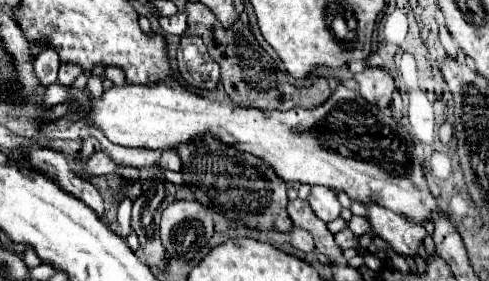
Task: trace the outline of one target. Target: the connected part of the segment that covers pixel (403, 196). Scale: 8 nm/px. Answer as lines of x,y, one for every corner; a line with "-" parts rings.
177,76
165,78
153,86
111,86
103,90
99,98
95,98
87,88
77,90
73,84
69,86
69,102
75,104
73,116
69,120
83,120
87,126
99,128
107,140
127,148
147,148
147,150
173,150
179,144
189,144
199,138
215,138
225,146
231,146
239,152
249,152
263,160
273,172
285,182
301,182
309,186
327,186
335,192
345,192
351,200
369,204
375,202
383,208
393,210
395,214
407,218
413,224
423,224
431,220
433,212
439,212
441,206
433,196
423,162
415,156
415,144
407,130
395,122
387,110
371,106
361,98
361,94
337,86
331,98
313,108
291,108
287,112
279,110
261,110
255,106
241,106
235,102
219,102
209,100
205,96
189,90

